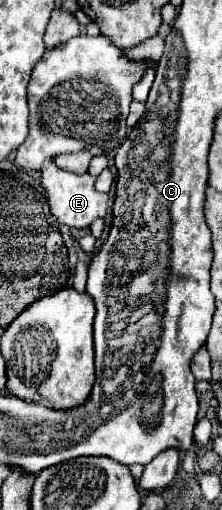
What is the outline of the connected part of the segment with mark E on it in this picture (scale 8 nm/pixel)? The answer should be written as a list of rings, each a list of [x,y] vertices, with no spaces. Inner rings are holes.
[[[53,158],[41,166],[41,186],[45,190],[45,200],[49,204],[51,214],[65,226],[77,228],[77,230],[89,230],[89,226],[97,218],[111,216],[113,210],[113,198],[111,194],[101,194],[95,190],[95,176],[91,174],[73,174],[67,170],[61,170]]]

